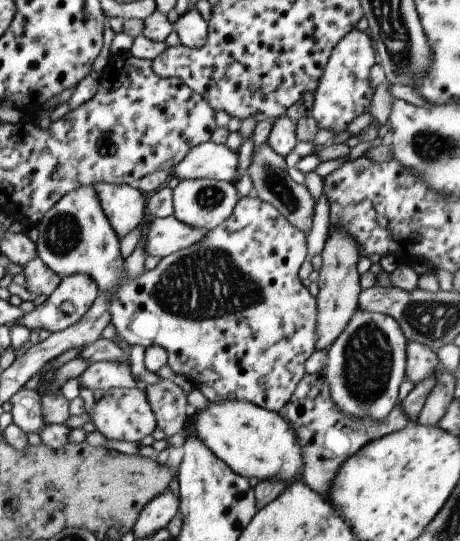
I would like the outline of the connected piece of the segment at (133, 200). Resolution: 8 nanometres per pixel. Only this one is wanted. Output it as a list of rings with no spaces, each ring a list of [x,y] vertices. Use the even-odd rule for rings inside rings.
[[[93,184],[100,206],[116,236],[121,239],[143,221],[145,197],[127,184]]]

